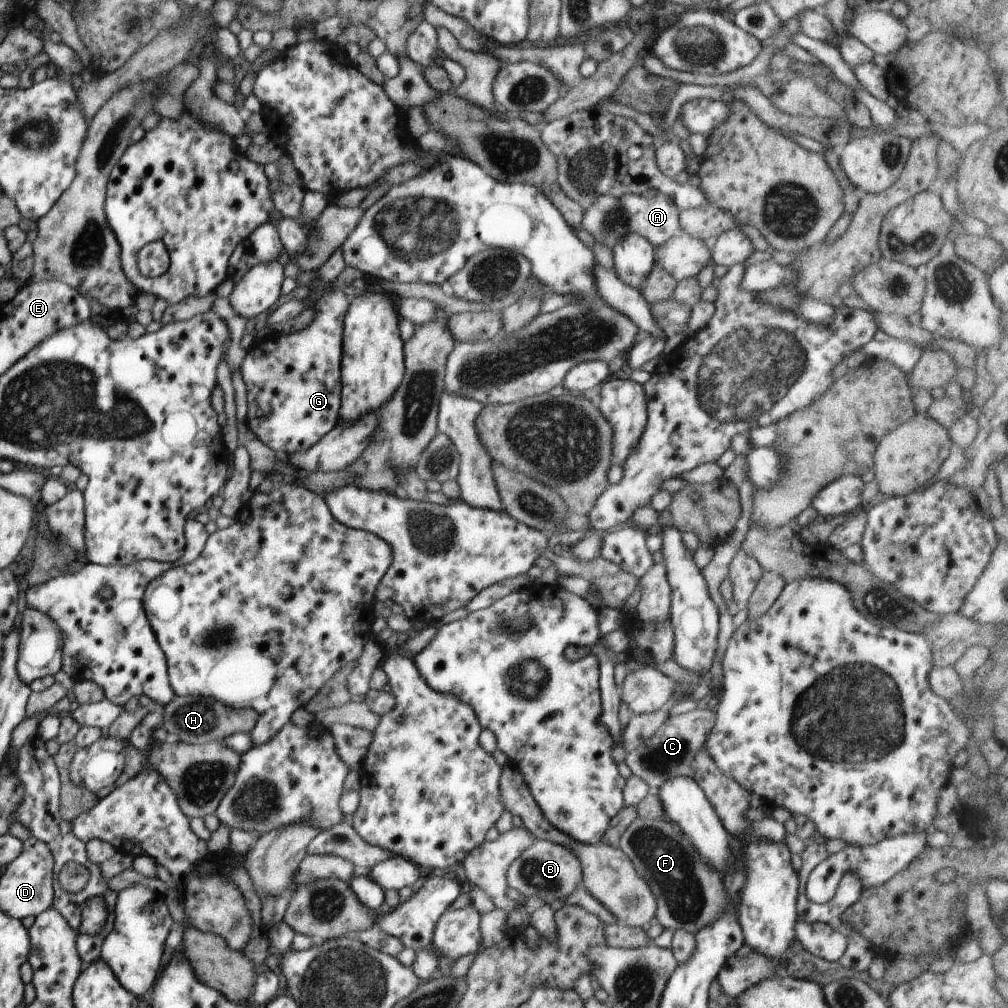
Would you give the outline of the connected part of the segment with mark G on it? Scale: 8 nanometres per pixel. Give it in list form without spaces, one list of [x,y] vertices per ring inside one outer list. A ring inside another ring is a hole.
[[[328,288],[313,292],[311,301],[316,304],[318,313],[314,322],[307,328],[287,335],[271,333],[258,338],[246,350],[240,372],[247,388],[247,425],[256,438],[278,455],[302,453],[315,445],[329,433],[339,418],[341,405],[341,358],[343,353],[343,330],[346,313],[350,308],[348,296],[340,292],[330,292]]]

